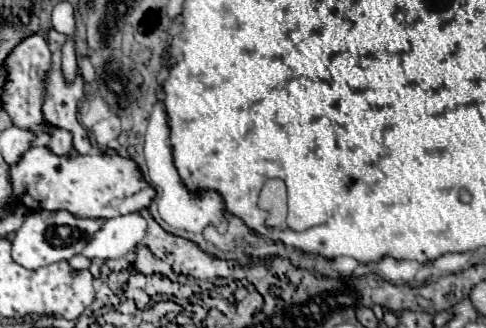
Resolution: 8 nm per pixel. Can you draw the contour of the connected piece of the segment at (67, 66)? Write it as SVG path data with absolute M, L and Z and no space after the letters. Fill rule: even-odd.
M69 40L65 46L63 46L61 72L63 72L65 82L73 82L73 78L77 76L77 64L75 64L75 46L73 46L73 42L71 42L71 40Z

